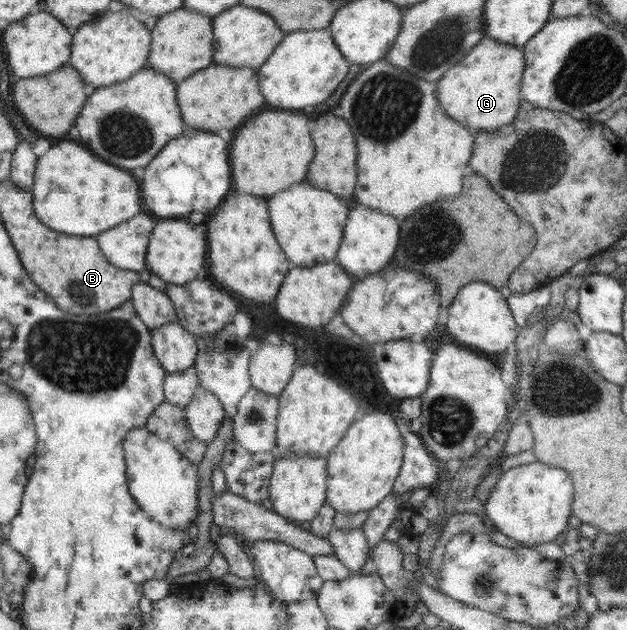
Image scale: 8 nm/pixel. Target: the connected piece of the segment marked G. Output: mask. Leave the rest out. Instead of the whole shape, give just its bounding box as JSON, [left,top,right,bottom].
[436,37,525,133]

